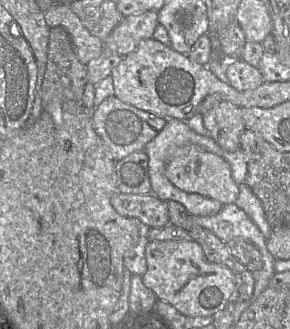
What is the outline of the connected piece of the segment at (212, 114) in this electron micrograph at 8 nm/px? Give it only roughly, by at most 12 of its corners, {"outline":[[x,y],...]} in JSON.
{"outline":[[221,100],[202,115],[208,136],[240,149],[240,108]]}

